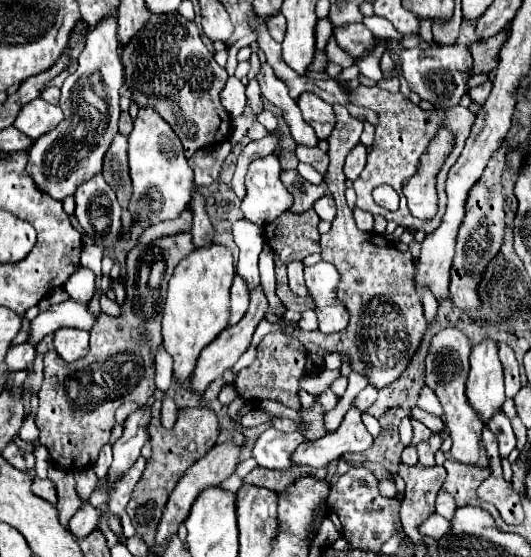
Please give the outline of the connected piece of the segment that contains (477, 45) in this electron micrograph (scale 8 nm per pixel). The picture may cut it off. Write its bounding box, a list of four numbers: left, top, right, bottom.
[468,29,506,75]

